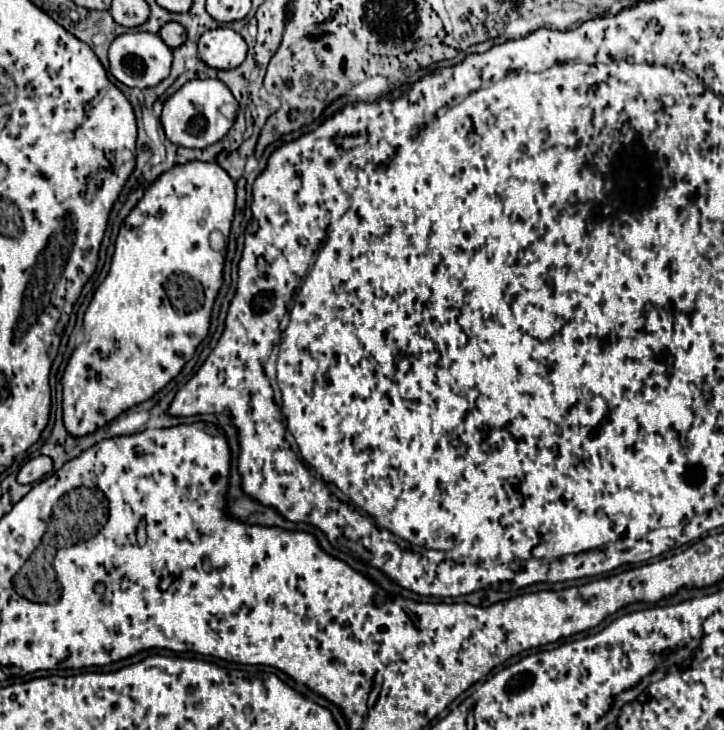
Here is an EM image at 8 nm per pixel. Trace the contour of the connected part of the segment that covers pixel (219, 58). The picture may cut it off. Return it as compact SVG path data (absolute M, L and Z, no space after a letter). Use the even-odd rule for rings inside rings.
M214 28L202 34L198 42L198 56L210 68L232 70L244 62L246 42L230 28Z

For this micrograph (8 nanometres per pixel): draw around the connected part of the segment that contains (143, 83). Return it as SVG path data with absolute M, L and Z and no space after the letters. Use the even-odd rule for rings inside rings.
M126 32L112 42L108 60L110 60L110 72L118 82L130 88L150 88L160 84L164 78L168 78L170 66L172 66L172 50L156 34Z

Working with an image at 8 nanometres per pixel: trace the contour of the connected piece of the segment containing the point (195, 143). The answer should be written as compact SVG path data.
M192 80L186 82L174 96L170 96L162 110L162 126L166 132L166 138L174 144L186 146L186 148L206 148L210 144L216 144L222 140L228 130L232 128L232 122L222 114L222 106L236 104L232 92L220 84L220 80Z

